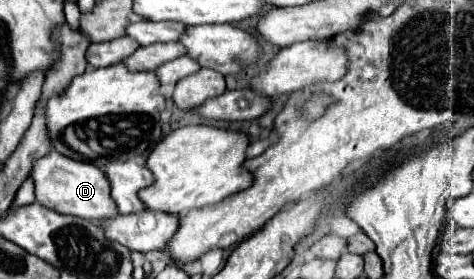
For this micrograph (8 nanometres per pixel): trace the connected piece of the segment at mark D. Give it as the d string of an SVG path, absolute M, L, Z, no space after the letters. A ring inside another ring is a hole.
M50 151L34 161L30 179L34 181L36 187L36 203L56 213L76 215L90 221L102 221L106 217L118 215L118 209L114 209L114 201L110 201L110 185L106 185L102 169L98 169L92 163L74 161L56 151Z

